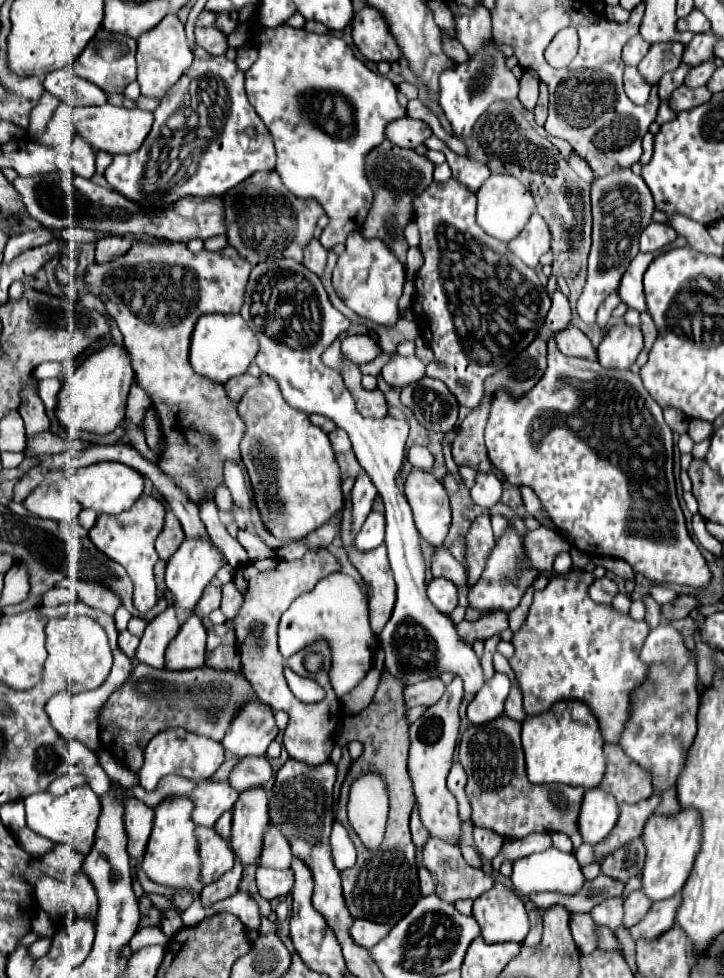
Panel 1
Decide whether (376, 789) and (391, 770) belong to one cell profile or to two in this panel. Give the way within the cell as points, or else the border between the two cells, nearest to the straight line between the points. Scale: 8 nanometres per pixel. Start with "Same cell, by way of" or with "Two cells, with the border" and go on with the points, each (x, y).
Two cells, with the border (347, 805), (351, 783), (361, 773), (377, 772), (382, 775), (382, 778), (385, 778), (388, 785), (390, 814), (386, 824), (386, 835), (379, 851)

